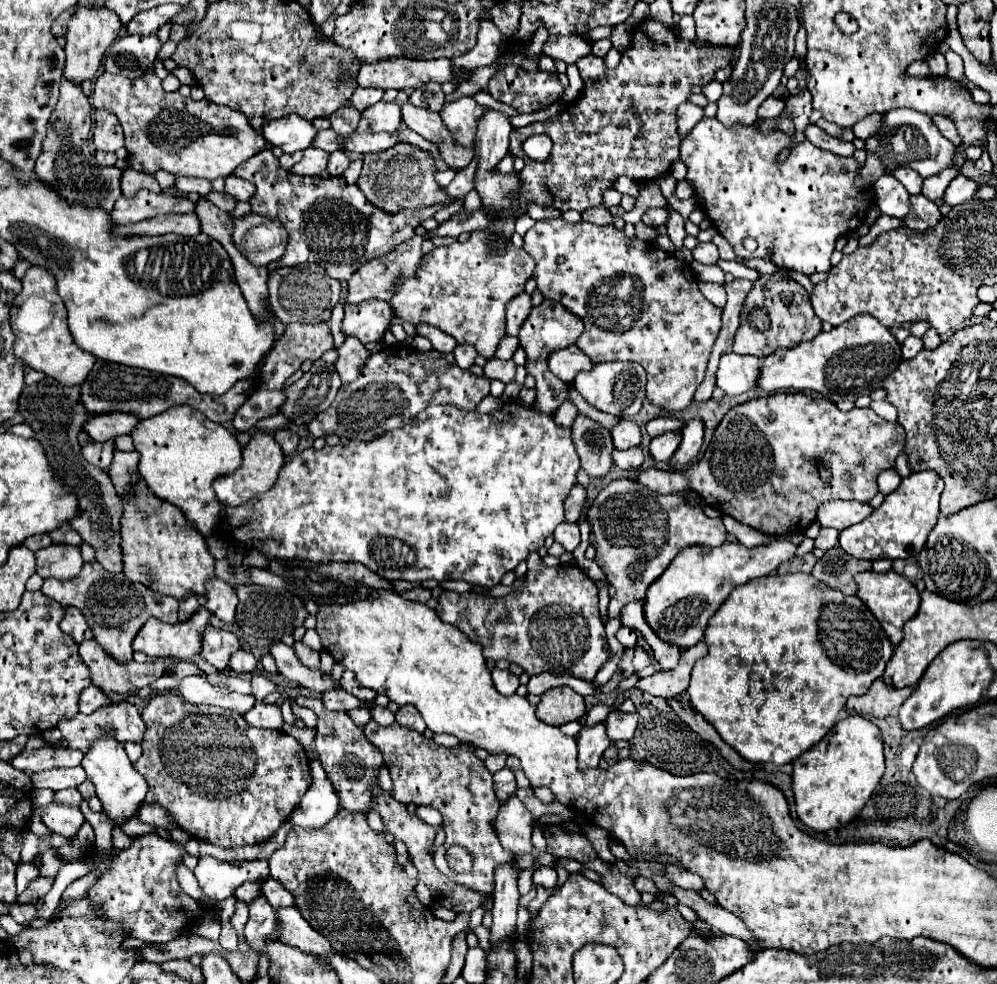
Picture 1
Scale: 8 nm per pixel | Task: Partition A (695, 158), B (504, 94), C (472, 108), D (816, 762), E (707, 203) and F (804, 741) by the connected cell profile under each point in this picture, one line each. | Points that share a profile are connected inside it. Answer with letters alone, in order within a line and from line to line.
A E
B
C
D
F

